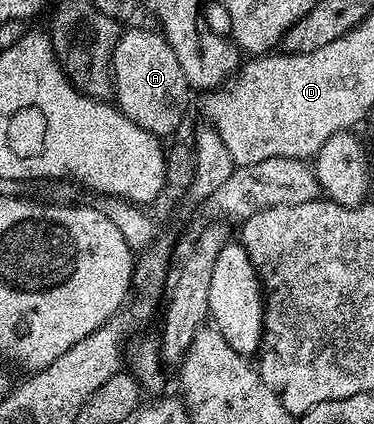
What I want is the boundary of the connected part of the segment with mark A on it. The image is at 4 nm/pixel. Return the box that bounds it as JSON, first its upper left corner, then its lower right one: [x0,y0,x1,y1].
[110,28,192,138]

